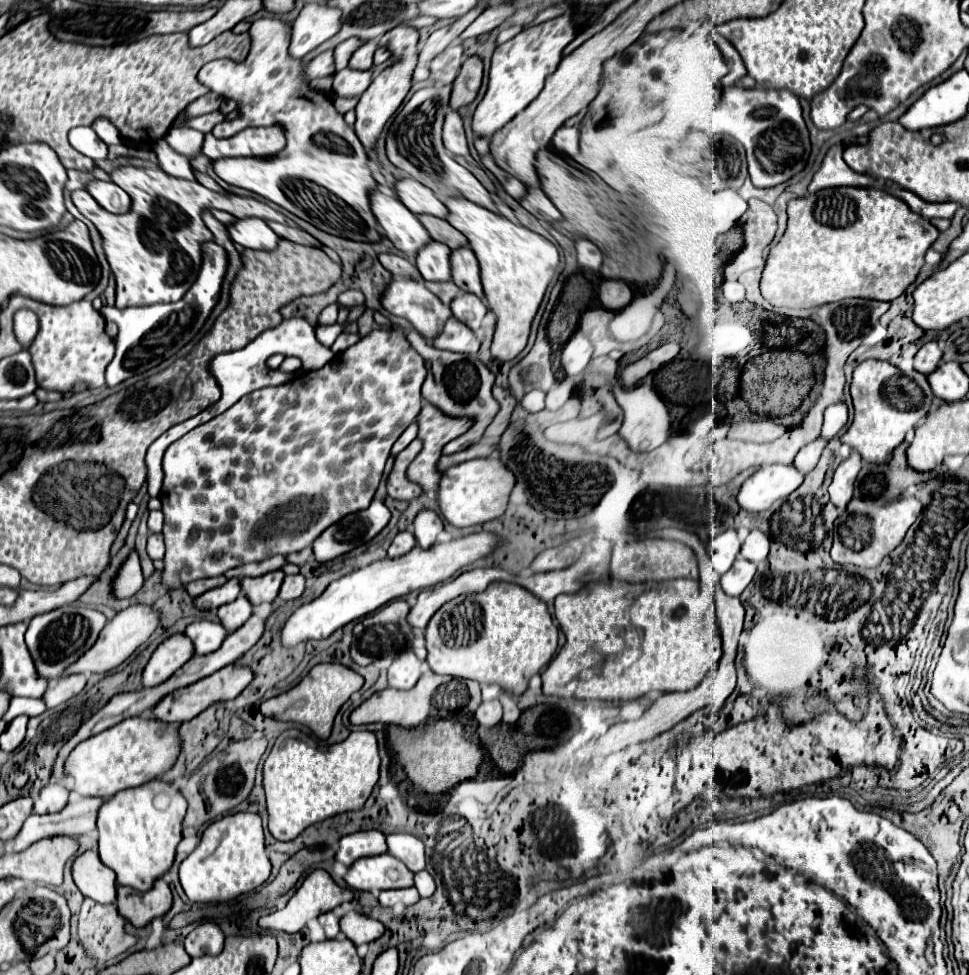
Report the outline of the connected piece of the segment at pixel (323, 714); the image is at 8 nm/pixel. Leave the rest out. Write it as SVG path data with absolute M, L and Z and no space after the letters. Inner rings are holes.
M316 664L294 688L288 692L274 696L270 700L264 700L260 710L264 716L282 720L282 722L300 722L308 726L320 740L326 740L332 730L332 722L342 708L342 704L364 684L364 678L356 674L354 670L342 666L342 664Z

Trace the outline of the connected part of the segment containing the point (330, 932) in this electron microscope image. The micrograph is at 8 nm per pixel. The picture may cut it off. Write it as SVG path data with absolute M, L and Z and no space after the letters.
M332 912L320 914L320 916L318 916L318 922L322 924L326 938L336 938L336 936L340 934L340 918L334 916Z

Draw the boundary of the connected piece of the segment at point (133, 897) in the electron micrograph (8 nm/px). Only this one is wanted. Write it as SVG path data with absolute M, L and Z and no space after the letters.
M162 878L156 880L152 890L148 892L138 892L128 886L118 886L116 898L120 916L126 918L134 928L150 924L154 918L164 916L172 908L172 894Z

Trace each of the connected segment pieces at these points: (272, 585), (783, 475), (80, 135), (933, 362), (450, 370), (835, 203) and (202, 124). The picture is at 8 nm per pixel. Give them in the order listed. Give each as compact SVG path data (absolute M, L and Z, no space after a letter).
M274 570L258 578L244 578L240 580L240 586L252 604L262 604L262 602L272 602L278 596L282 580L284 580L284 572Z
M792 464L764 466L746 480L746 482L754 482L754 486L744 486L740 490L740 498L738 498L740 506L744 510L756 510L756 512L768 510L776 500L790 496L804 482L804 478L806 474Z
M76 126L70 130L70 144L86 154L88 158L92 158L94 162L104 160L108 154L108 146L96 136L96 132L90 126Z
M926 342L914 356L914 368L928 376L938 368L940 358L942 358L942 350L938 348L938 342Z
M404 330L404 332L410 340L410 344L416 348L416 352L420 356L424 356L424 360L428 364L430 374L428 374L426 382L422 384L422 396L448 416L470 416L476 420L476 424L466 434L450 440L442 448L442 454L454 454L454 452L466 450L468 446L476 444L482 438L484 428L492 422L492 418L496 416L496 412L500 408L492 396L494 374L478 360L476 354L456 354L456 352L448 352L448 350L438 350L432 344L428 344L416 330L412 330L412 332Z
M840 186L792 198L788 202L788 228L766 258L760 280L762 296L772 306L788 308L814 308L844 298L872 298L892 302L916 280L924 264L926 250L938 238L936 228L934 236L924 236L924 232L930 228L932 224L928 220L916 216L916 212L912 212L904 200L888 194L886 190Z
M214 110L214 112L210 112L210 114L204 114L204 116L198 116L198 118L192 118L192 120L188 120L186 124L190 126L190 128L194 128L194 130L200 130L200 132L210 132L218 122L222 122L226 116L220 112L220 110Z

